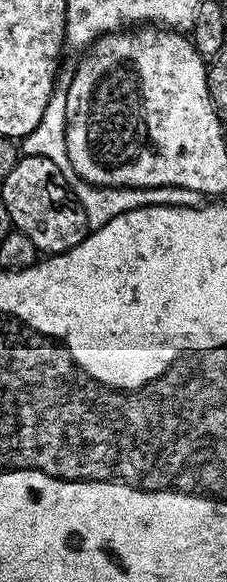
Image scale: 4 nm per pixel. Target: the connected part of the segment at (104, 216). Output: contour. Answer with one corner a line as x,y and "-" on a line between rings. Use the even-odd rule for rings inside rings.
61,68
56,75
54,89
51,91
50,101
47,102
46,110
42,113
42,120
28,135
20,141
21,152
28,156
46,156
61,170
62,175
70,185
76,200
86,212
87,223
91,230
101,228
108,224
116,216
120,216
130,209
166,204
168,207
201,207
206,197
194,189
186,189
182,186
154,186
154,187
110,187
94,186
84,179
77,177
74,167
70,162
69,150
66,149
66,98
69,85
73,80
74,69

